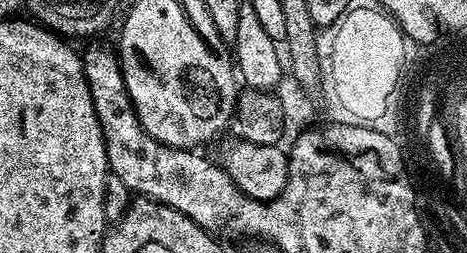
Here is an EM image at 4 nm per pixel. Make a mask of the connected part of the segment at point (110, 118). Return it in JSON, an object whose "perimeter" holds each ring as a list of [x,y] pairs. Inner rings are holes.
{"perimeter":[[[95,43],[92,47],[82,48],[83,72],[85,81],[89,85],[89,97],[93,99],[93,109],[97,113],[97,121],[101,127],[101,137],[105,143],[107,154],[107,170],[118,182],[122,183],[128,192],[136,196],[152,199],[161,205],[169,205],[177,209],[177,213],[185,213],[197,225],[201,225],[206,231],[219,233],[219,230],[227,231],[231,223],[223,219],[223,183],[225,184],[225,172],[222,166],[210,163],[198,150],[185,147],[170,147],[145,133],[140,125],[139,118],[135,116],[135,110],[131,108],[131,98],[127,96],[123,70],[119,64],[119,56],[101,44]]]}

